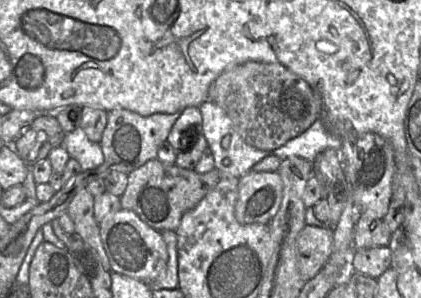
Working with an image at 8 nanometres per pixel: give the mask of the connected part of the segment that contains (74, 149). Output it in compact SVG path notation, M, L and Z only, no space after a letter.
M81 128L66 133L61 146L78 161L83 171L95 169L104 161L100 143L89 140Z

